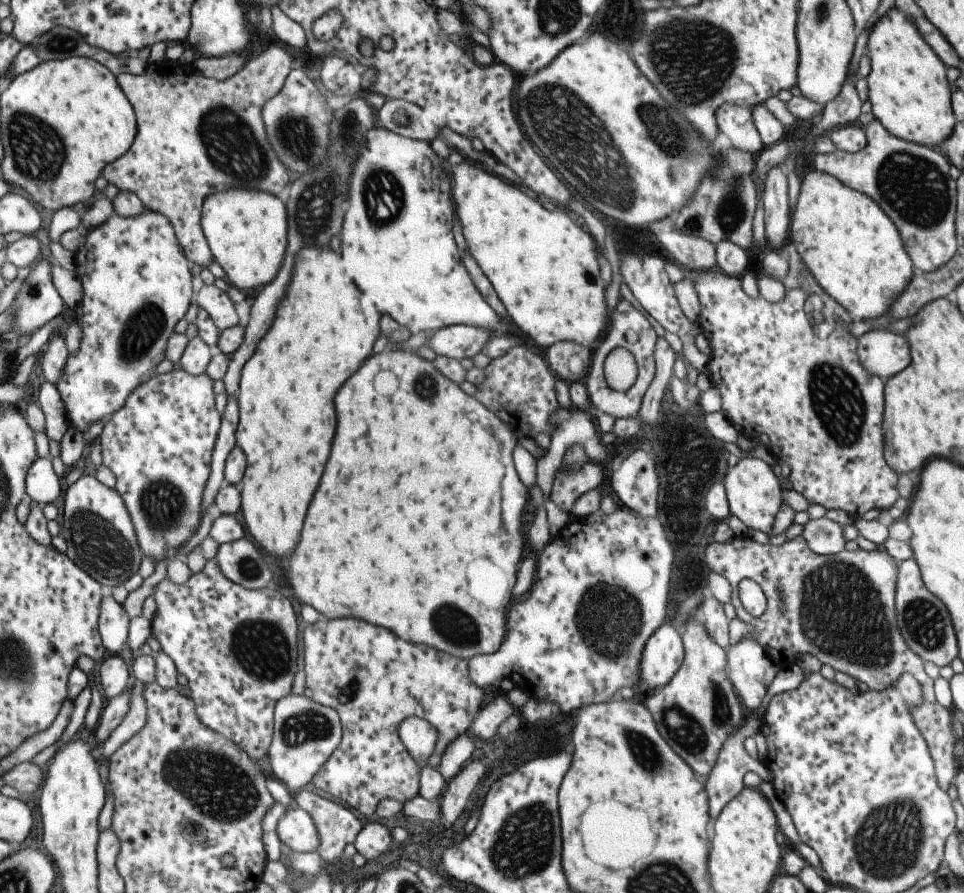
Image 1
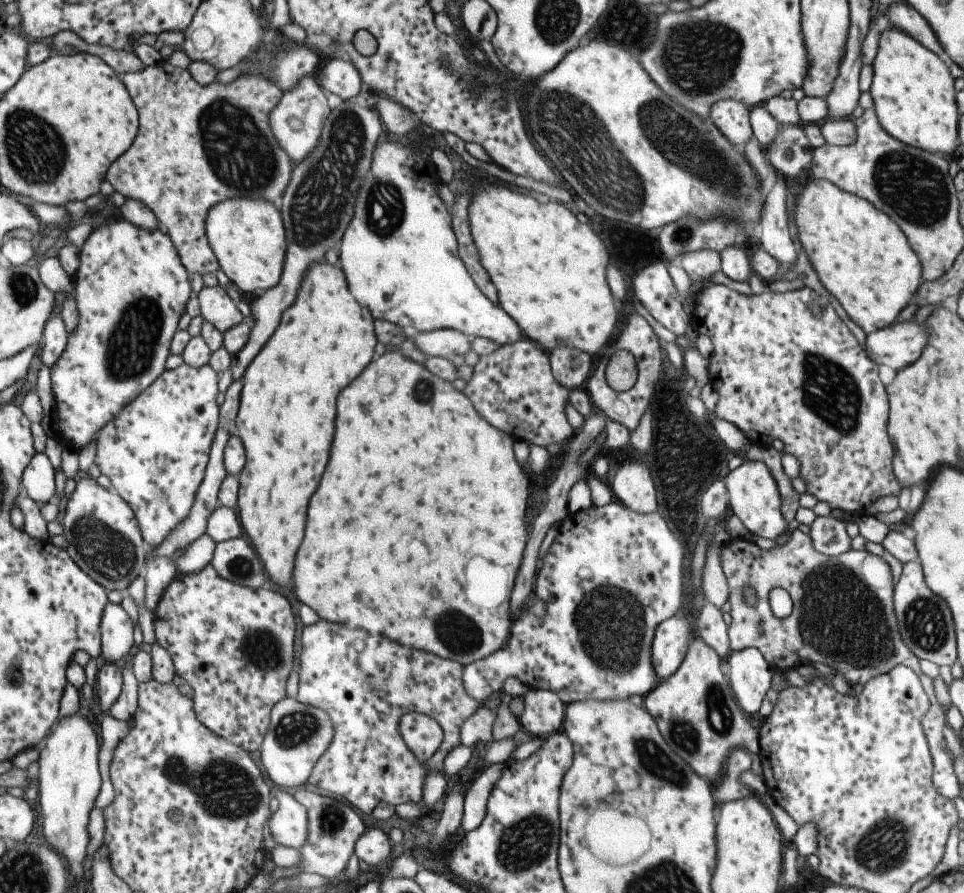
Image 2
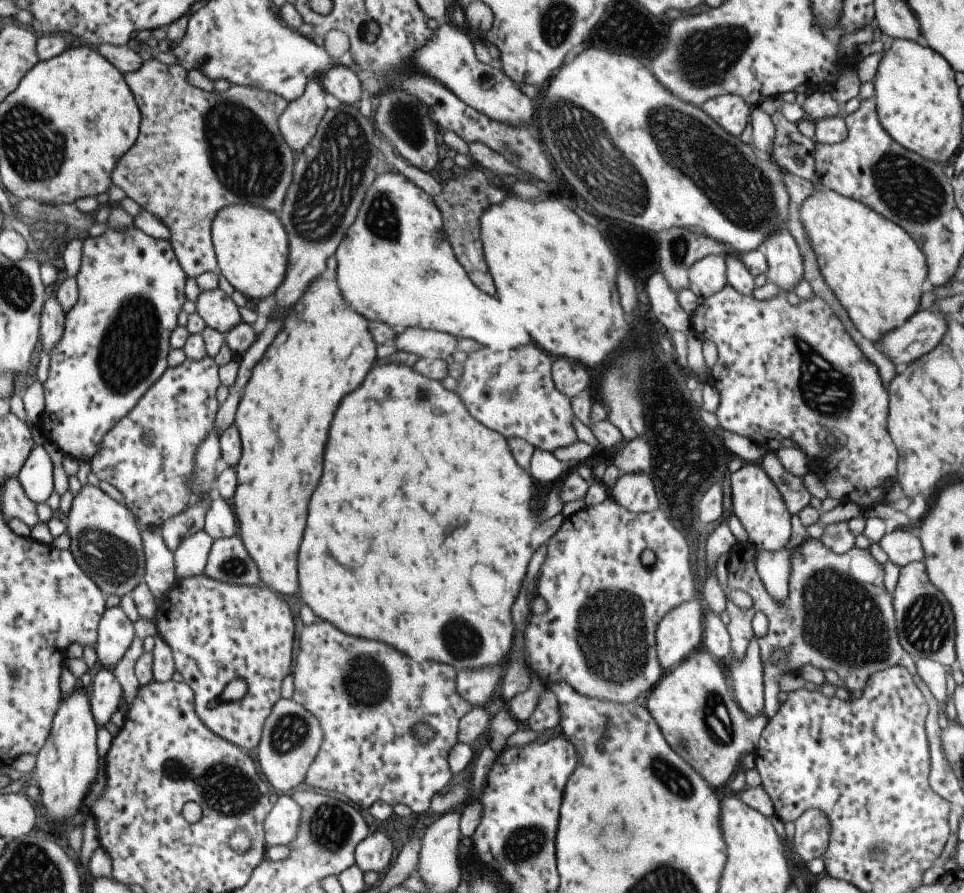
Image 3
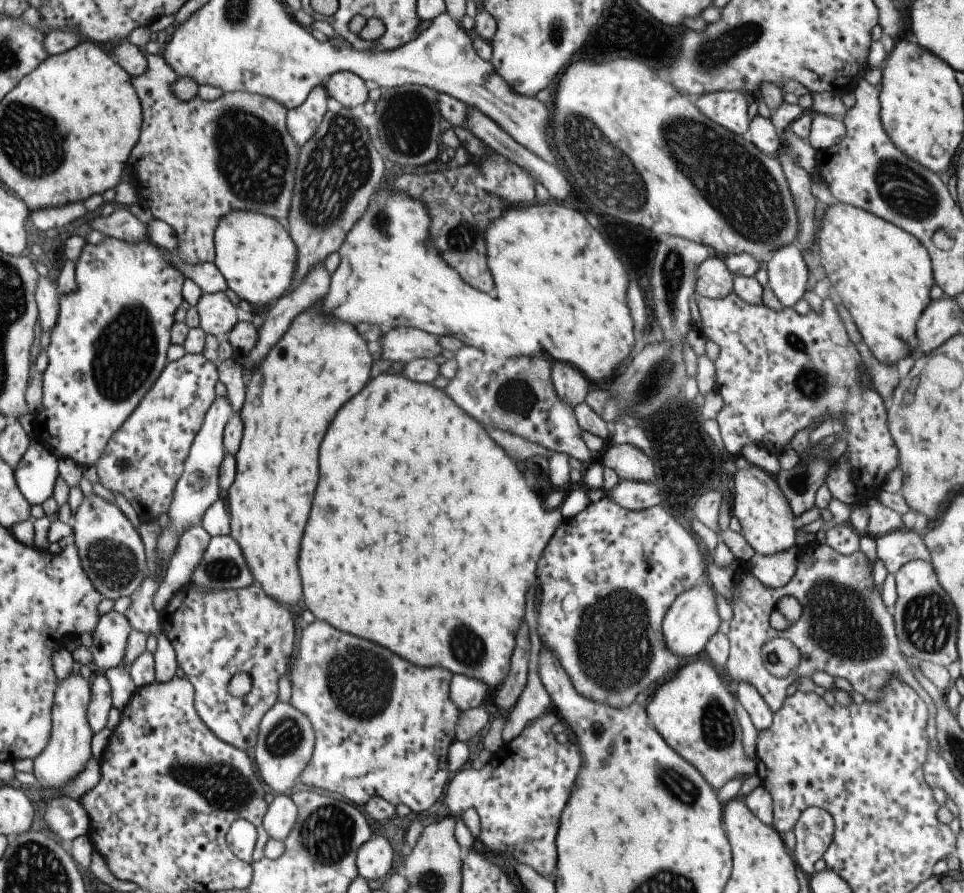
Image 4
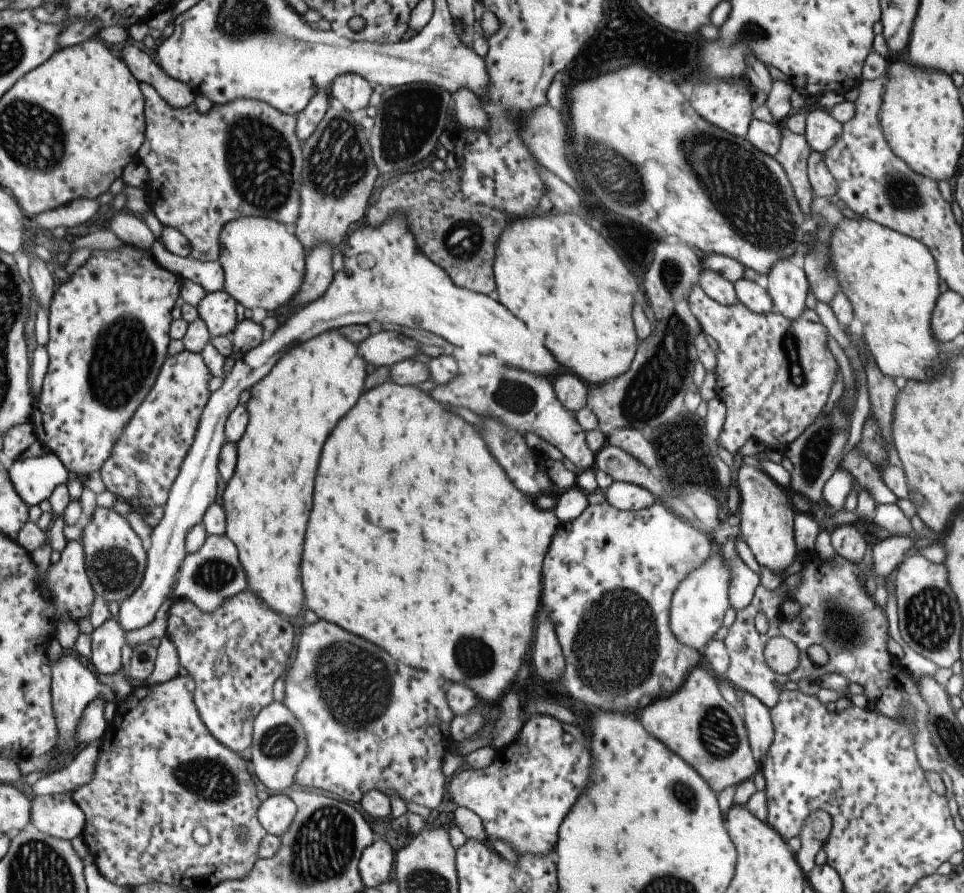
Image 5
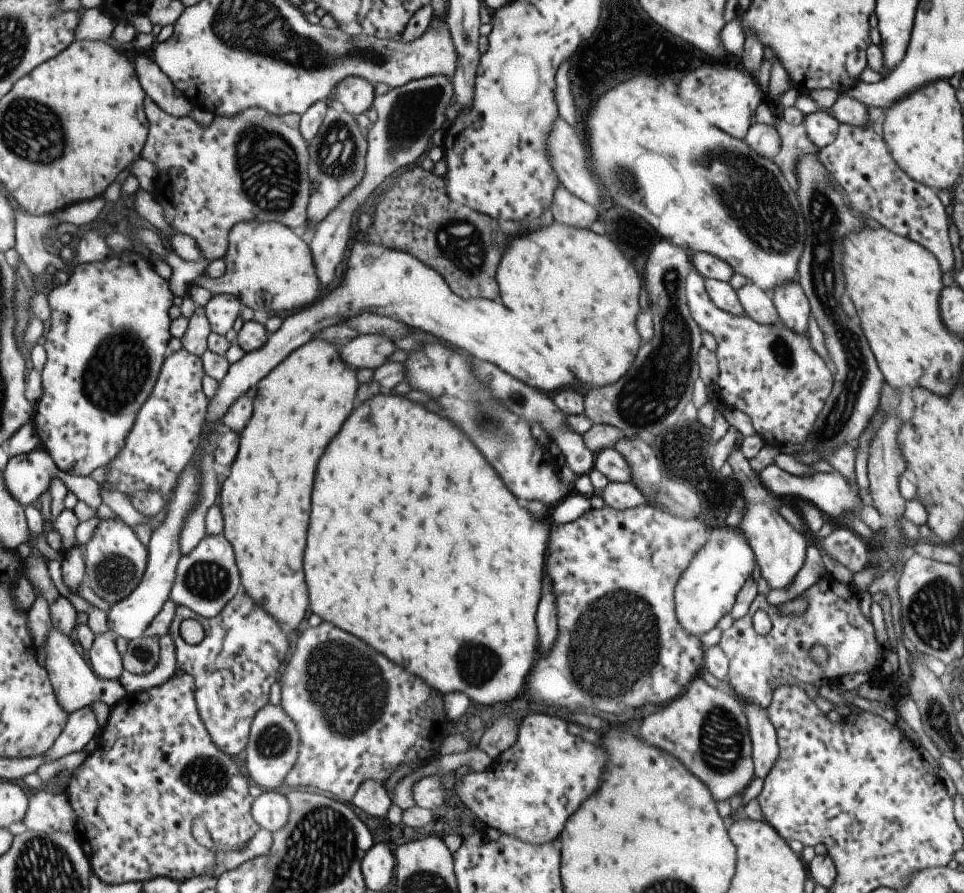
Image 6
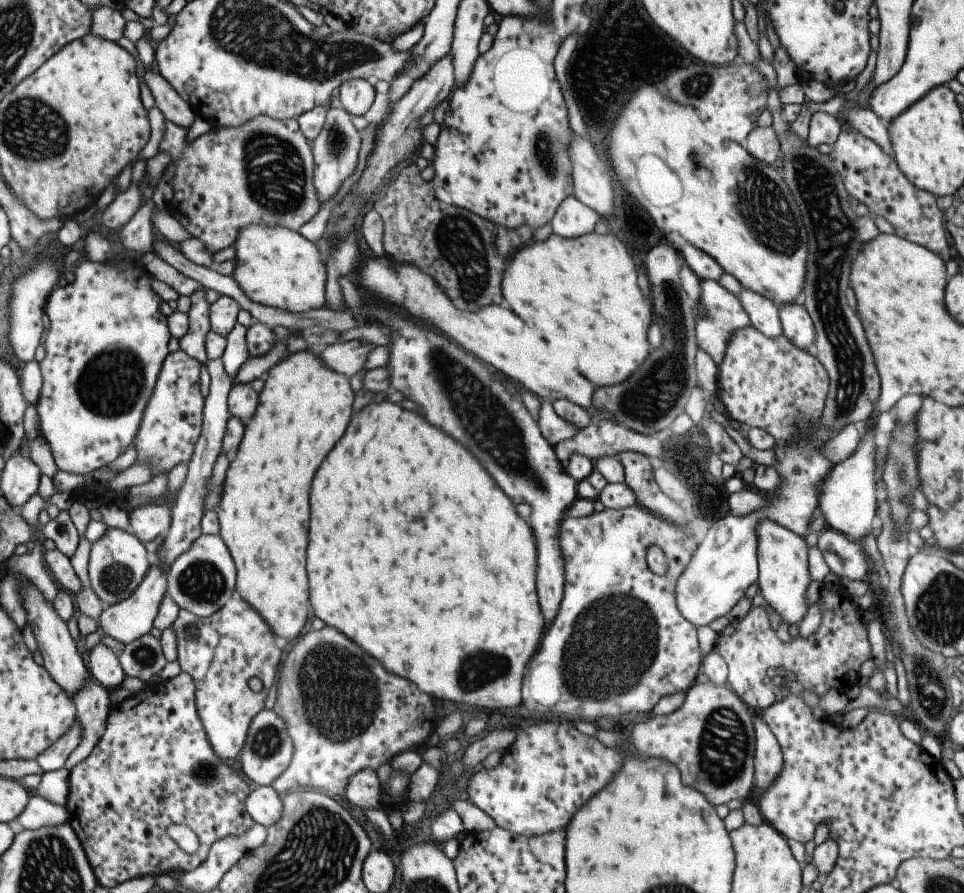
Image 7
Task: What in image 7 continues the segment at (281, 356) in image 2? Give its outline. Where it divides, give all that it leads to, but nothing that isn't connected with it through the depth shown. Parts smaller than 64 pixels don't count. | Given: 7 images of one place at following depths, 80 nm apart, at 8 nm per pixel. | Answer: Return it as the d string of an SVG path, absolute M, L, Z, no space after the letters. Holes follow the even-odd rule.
M308 346L307 350L287 353L284 359L266 372L263 388L258 393L257 408L249 422L244 424L242 438L235 458L226 468L215 508L220 528L218 535L228 548L237 574L235 592L261 614L277 636L283 636L279 638L282 644L283 640L286 643L301 632L309 614L305 546L311 478L325 454L341 438L353 404L353 392L347 378L327 370L318 354L311 352L313 348Z

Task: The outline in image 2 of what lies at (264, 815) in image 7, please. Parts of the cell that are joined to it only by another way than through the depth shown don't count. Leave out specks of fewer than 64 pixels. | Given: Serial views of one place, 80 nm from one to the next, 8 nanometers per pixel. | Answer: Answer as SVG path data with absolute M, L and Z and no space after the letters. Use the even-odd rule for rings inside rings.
M280 787L273 789L274 797L277 799L278 808L269 820L270 833L277 845L298 849L306 843L308 820L306 810L291 795L281 790Z

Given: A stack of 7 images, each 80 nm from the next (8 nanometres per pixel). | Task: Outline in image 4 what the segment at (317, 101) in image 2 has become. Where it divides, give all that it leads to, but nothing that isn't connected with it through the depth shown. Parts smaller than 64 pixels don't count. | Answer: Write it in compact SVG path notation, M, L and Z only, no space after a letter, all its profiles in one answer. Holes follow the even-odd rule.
M315 86L307 94L305 102L293 110L286 110L285 128L297 146L303 146L326 114L328 96L322 86Z

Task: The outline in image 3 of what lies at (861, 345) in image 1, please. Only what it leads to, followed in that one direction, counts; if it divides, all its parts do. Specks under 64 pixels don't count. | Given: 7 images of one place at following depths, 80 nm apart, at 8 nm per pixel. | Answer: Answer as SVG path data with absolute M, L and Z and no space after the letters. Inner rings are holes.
M929 310L913 313L903 325L888 330L874 342L896 368L907 366L929 352L945 333L947 314Z

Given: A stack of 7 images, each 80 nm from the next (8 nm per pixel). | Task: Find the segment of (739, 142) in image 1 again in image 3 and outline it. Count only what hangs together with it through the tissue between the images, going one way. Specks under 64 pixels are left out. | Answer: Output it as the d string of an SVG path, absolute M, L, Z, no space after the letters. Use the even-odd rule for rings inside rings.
M721 95L707 99L701 110L731 136L739 138L750 115L747 103L739 95Z

